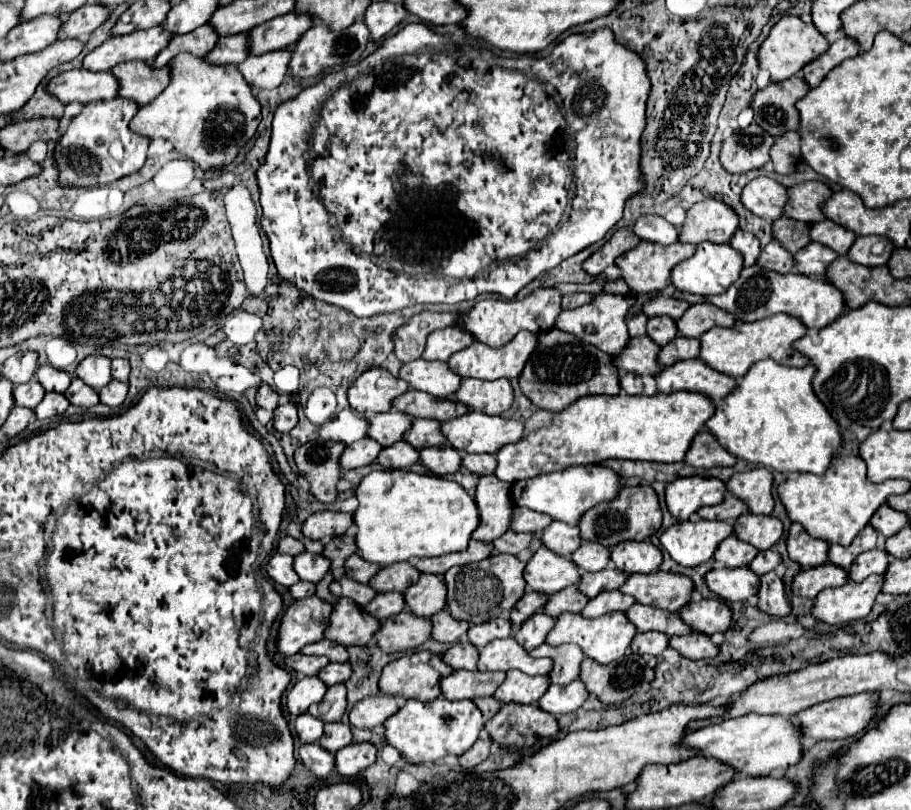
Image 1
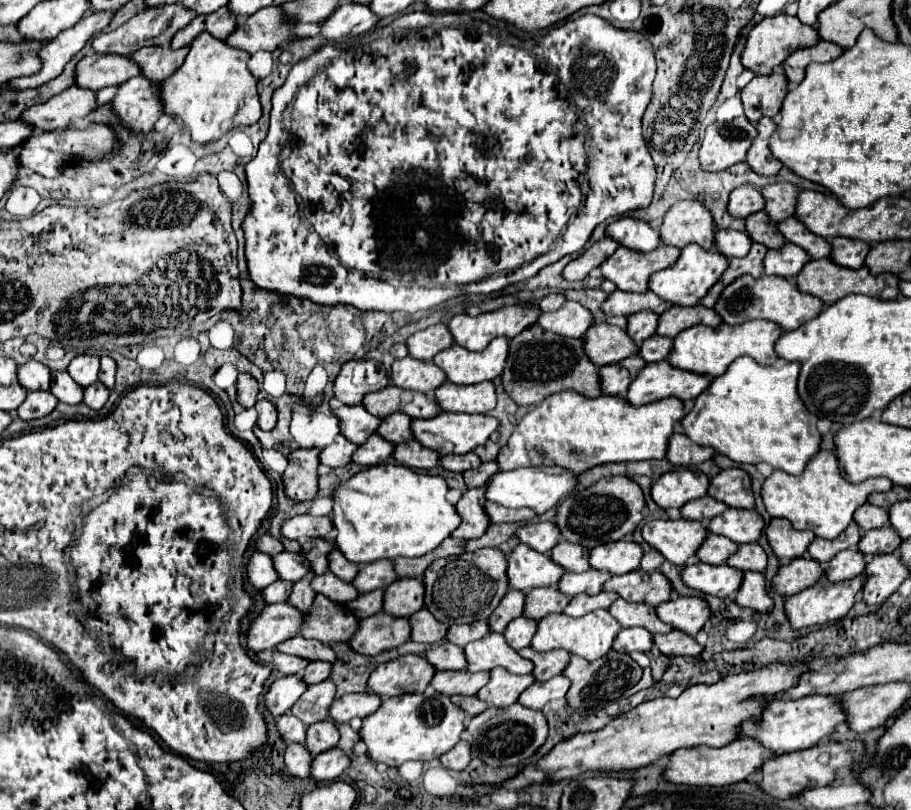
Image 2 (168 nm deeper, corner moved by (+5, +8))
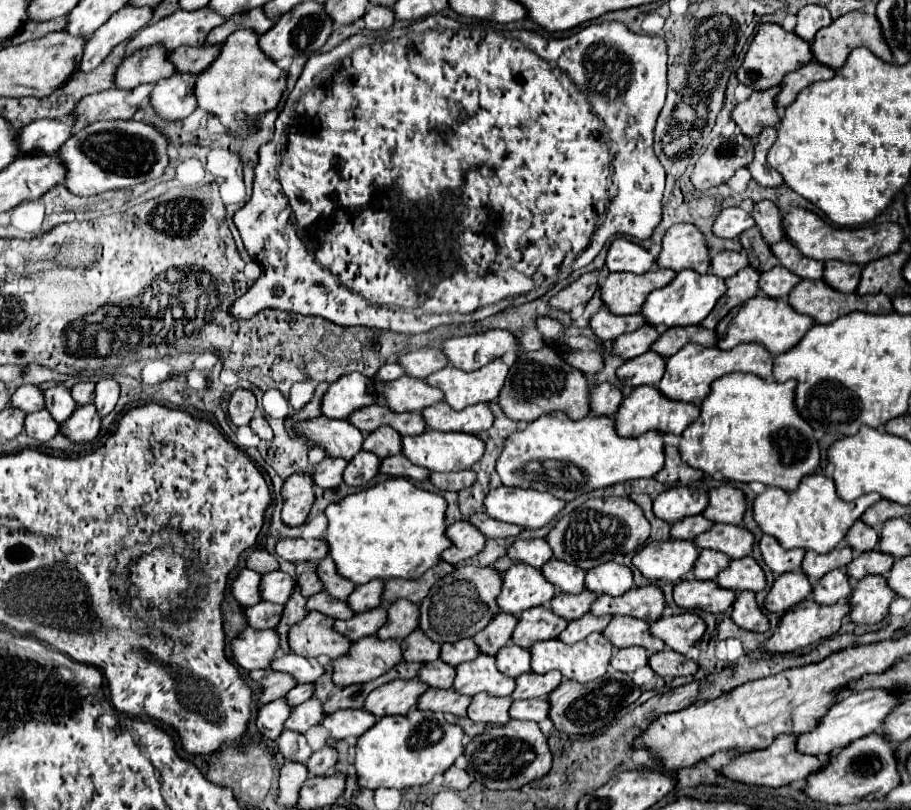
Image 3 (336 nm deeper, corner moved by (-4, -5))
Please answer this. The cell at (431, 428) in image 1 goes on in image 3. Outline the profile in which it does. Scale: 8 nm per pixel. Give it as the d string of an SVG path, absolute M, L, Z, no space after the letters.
M382 425L376 431L372 431L372 433L366 435L366 439L362 443L362 449L378 455L380 459L384 459L384 457L390 457L390 455L398 455L400 453L400 449L402 449L400 447L402 445L400 439L402 437L392 427Z

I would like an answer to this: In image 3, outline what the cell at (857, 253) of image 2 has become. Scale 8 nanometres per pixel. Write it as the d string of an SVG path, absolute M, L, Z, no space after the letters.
M826 261L824 263L824 283L830 285L836 291L850 293L858 287L862 267L852 263L838 263L838 261Z

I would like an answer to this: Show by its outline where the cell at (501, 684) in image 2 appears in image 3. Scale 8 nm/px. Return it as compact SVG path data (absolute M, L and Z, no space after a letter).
M474 695L472 703L468 705L468 719L476 723L494 723L502 725L510 721L508 709L512 699L490 699L490 695Z

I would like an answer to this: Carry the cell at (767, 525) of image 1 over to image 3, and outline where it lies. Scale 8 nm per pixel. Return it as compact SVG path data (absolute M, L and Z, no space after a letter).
M714 523L706 533L696 535L694 545L698 549L714 549L714 551L728 555L730 559L738 559L738 557L750 555L754 537L744 527Z

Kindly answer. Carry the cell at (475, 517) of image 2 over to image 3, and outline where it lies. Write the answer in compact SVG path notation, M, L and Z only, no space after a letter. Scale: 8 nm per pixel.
M458 521L452 527L448 527L446 537L452 541L452 545L444 549L440 557L452 565L458 565L460 561L478 555L486 545L486 537L478 533L476 527L470 527L466 521Z

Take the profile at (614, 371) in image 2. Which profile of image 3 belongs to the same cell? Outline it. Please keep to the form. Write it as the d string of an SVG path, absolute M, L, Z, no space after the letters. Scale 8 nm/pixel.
M602 383L590 389L590 413L592 415L614 417L614 411L618 411L620 403L622 403L622 393L616 385Z

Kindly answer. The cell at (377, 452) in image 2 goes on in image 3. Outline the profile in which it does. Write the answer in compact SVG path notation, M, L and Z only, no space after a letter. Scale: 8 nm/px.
M368 451L356 453L344 469L344 483L350 487L366 487L374 479L374 475L378 475L378 463L380 459L376 455L370 455Z

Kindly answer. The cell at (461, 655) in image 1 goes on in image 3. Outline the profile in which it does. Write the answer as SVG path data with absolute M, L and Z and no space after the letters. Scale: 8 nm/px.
M436 659L422 665L422 669L418 671L418 679L434 689L450 689L454 683L454 667L442 663L442 659Z

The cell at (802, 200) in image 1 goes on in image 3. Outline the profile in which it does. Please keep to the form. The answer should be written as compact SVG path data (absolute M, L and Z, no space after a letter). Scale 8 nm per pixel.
M758 201L752 209L752 219L756 221L756 227L760 229L764 243L774 245L784 237L782 215L780 215L778 207L774 207L774 203Z

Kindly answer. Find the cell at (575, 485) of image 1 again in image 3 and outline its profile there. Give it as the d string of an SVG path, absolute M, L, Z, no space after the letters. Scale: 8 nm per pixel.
M504 487L492 489L484 499L484 511L498 521L520 525L524 529L544 527L566 503L554 495Z

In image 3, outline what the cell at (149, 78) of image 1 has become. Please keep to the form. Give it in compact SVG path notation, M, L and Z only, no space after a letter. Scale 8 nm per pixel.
M202 45L202 47L178 47L172 51L170 61L174 61L178 73L201 74L218 57L222 45Z

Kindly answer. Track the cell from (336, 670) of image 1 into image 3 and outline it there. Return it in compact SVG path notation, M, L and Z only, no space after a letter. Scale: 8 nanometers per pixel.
M308 683L308 685L296 685L296 687L292 687L288 693L286 693L286 703L290 703L290 707L296 707L296 705L300 705L300 703L304 703L304 701L308 701L310 697L312 697L312 685Z

